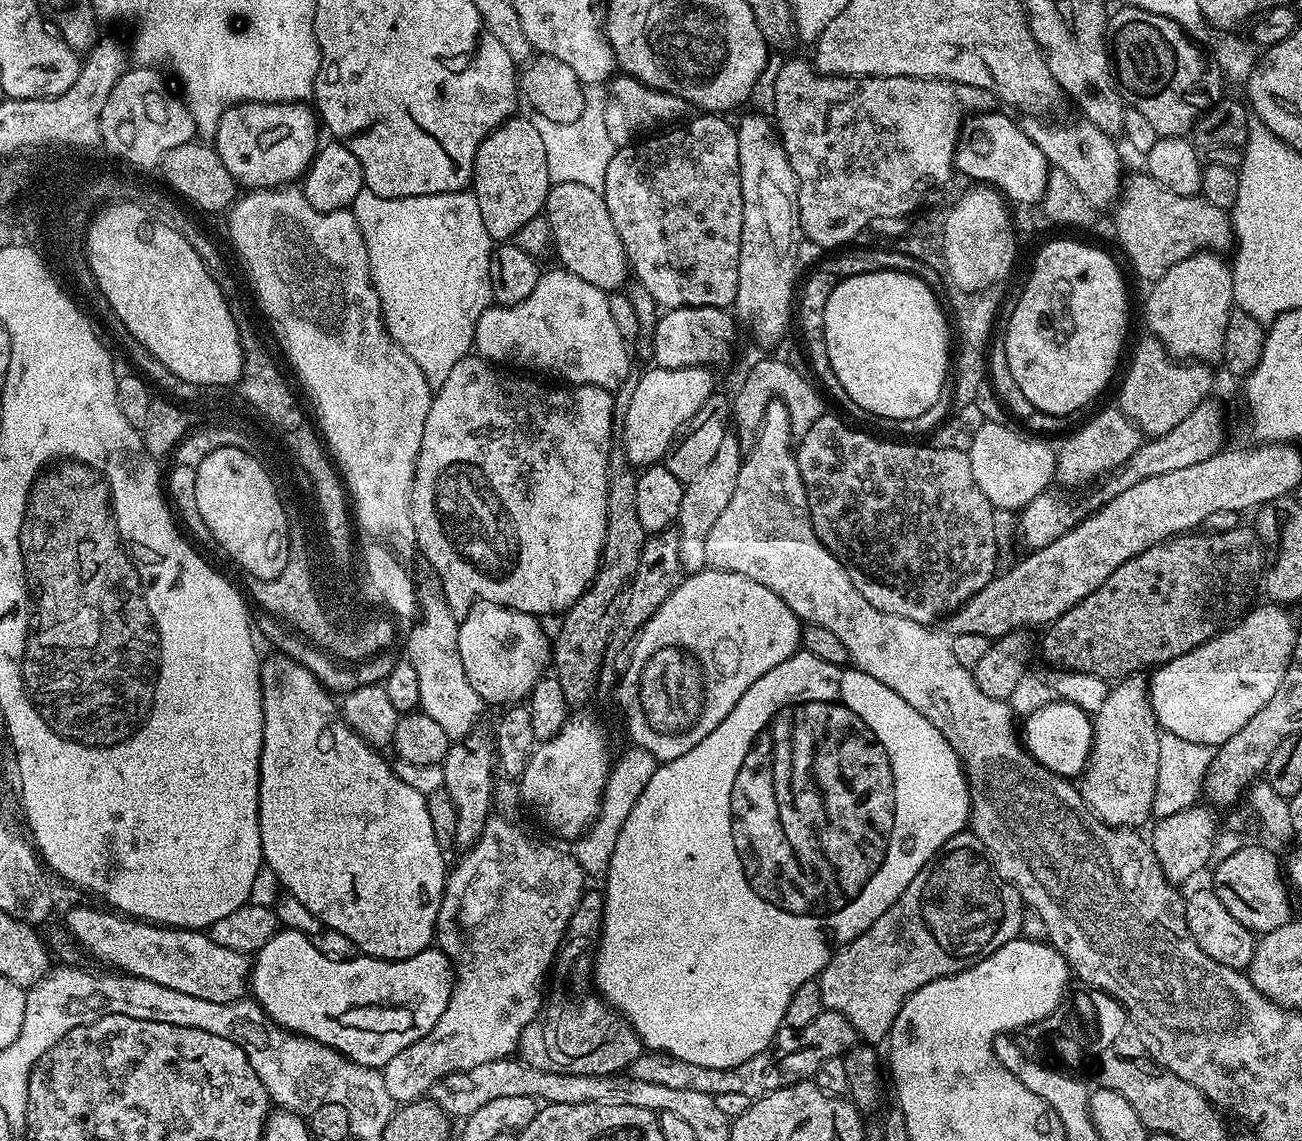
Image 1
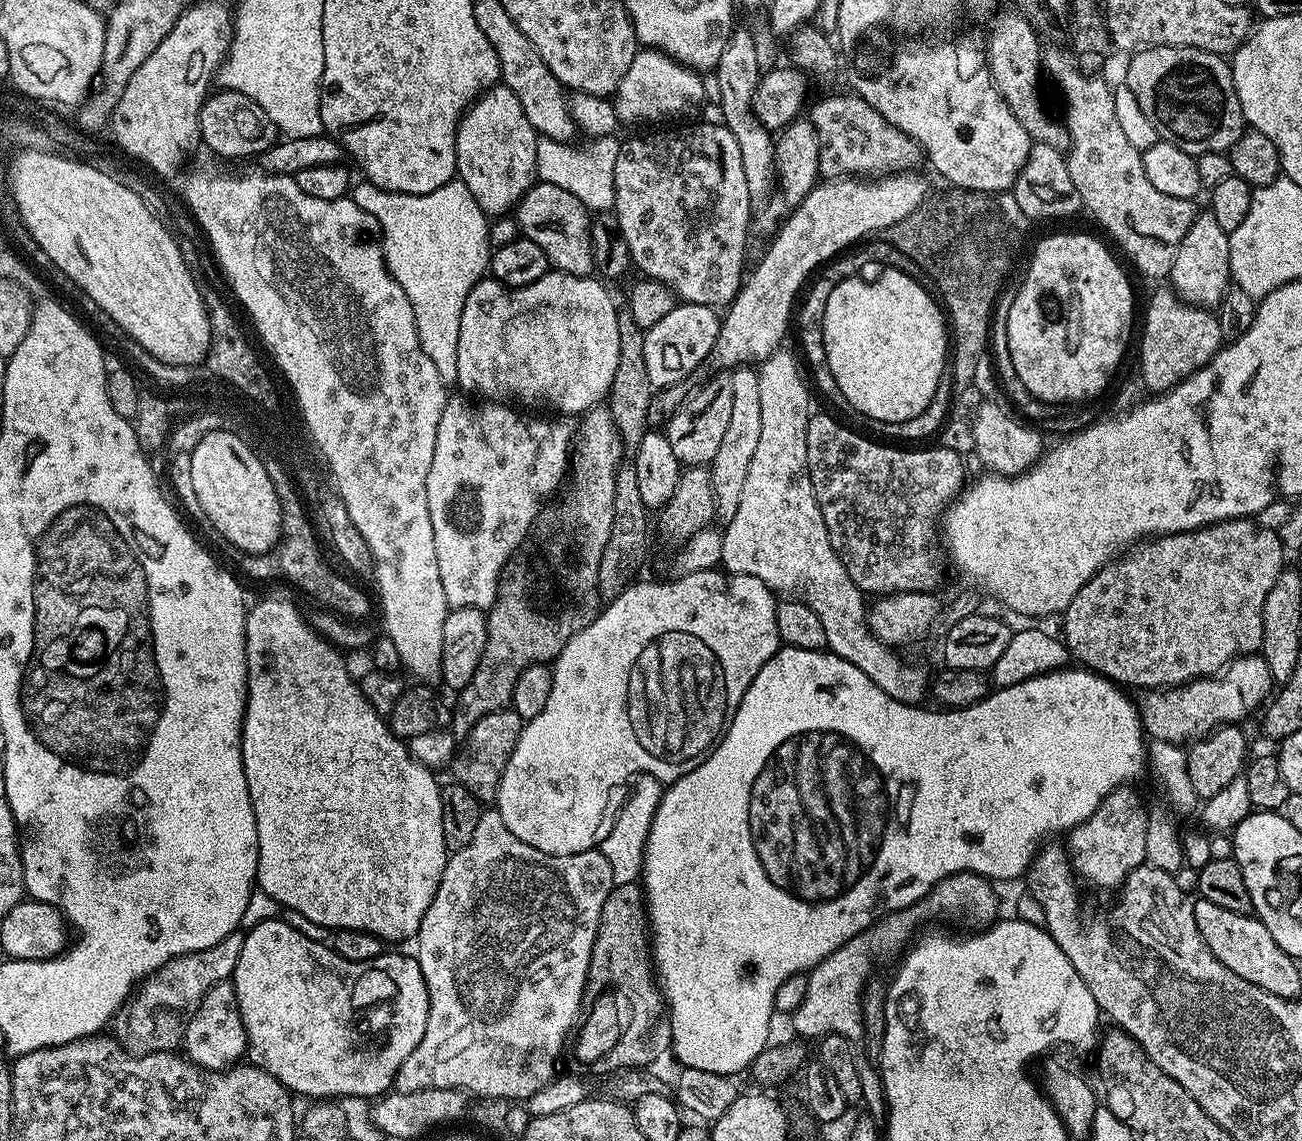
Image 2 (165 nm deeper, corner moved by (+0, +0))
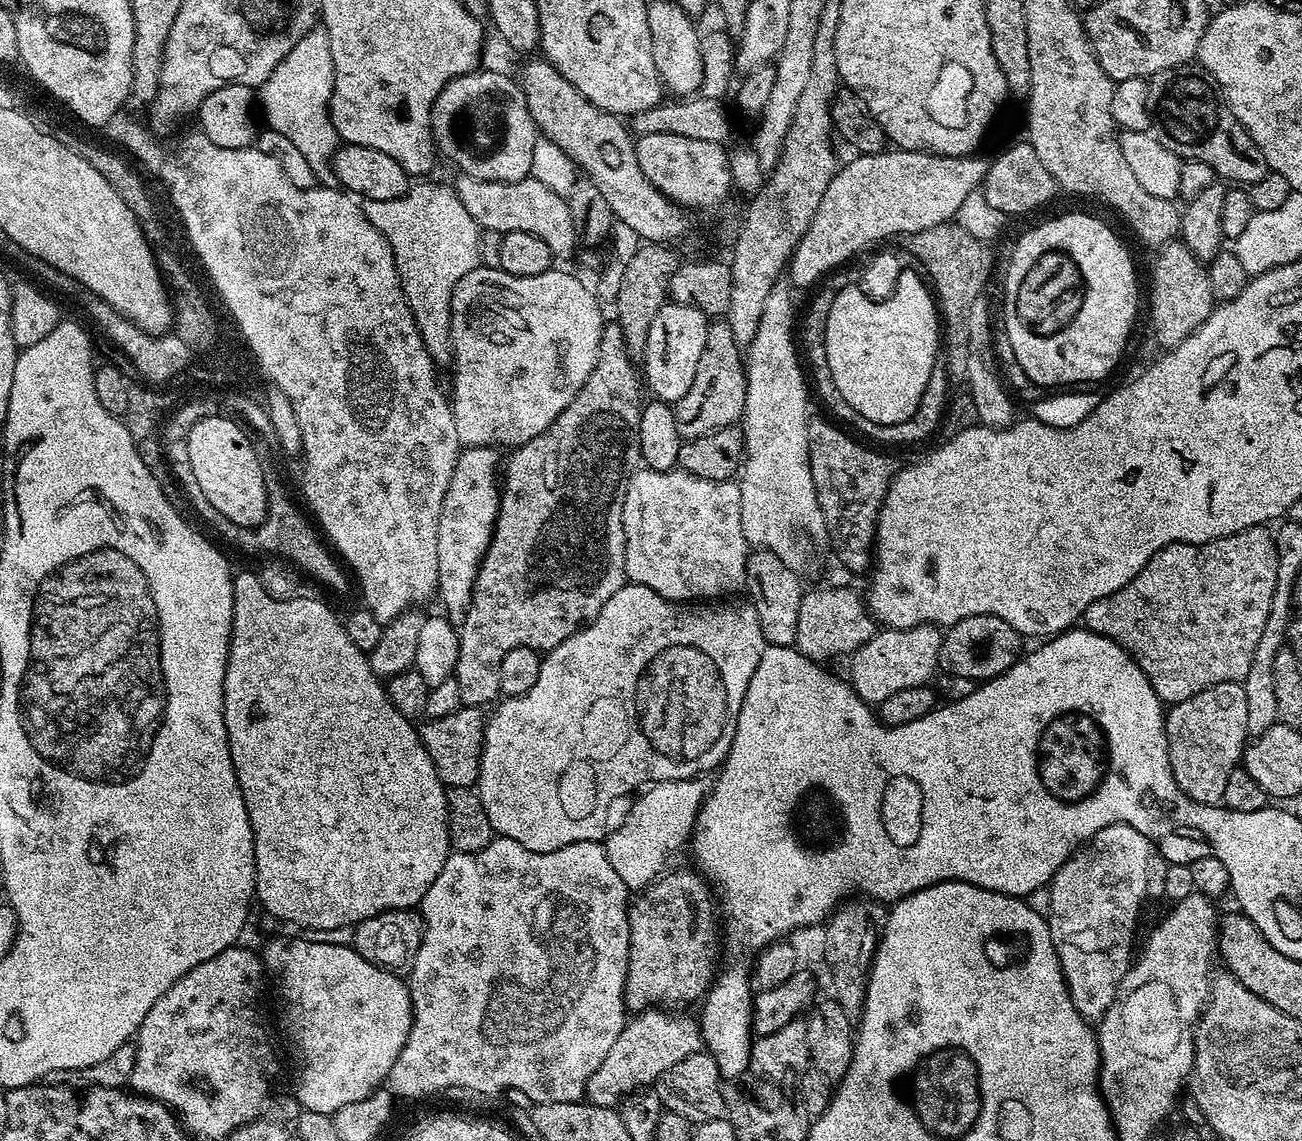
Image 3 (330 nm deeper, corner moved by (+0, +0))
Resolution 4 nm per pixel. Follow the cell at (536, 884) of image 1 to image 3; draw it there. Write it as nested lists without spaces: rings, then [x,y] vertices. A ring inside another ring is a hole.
[[[496,836],[490,846],[477,852],[452,852],[418,905],[424,933],[416,955],[410,961],[412,977],[406,980],[412,994],[412,1029],[406,1038],[406,1046],[402,1046],[402,1054],[398,1054],[398,1062],[390,1066],[387,1091],[399,1099],[401,1096],[404,1100],[416,1100],[419,1096],[432,1096],[447,1088],[465,1088],[484,1096],[492,1096],[495,1092],[504,1094],[509,1088],[517,1088],[532,1104],[583,1101],[590,1074],[602,1066],[602,1058],[610,1054],[610,1046],[614,1046],[626,1023],[624,987],[630,954],[629,903],[630,889],[622,878],[618,878],[614,866],[610,866],[603,843],[594,840],[574,840],[553,852],[535,852],[526,850],[526,846],[508,836]]]

